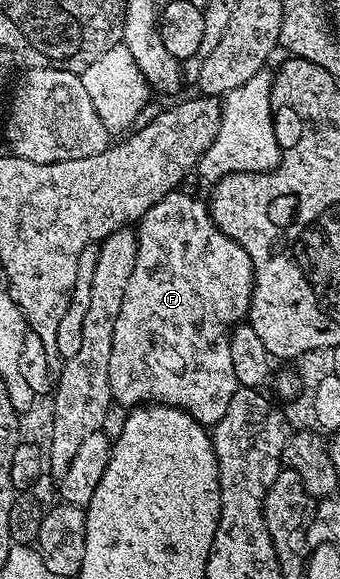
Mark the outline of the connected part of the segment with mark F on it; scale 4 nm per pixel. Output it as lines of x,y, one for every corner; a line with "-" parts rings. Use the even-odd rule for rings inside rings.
176,192
167,194
153,208
149,208
137,222
137,237
139,247
133,272
129,275
129,284
125,284
125,300
121,300
121,312
117,312
117,324
113,324
113,352
109,352
109,388
112,399
126,408
134,408
144,404
155,403
160,406
177,406
186,414
191,414
203,426
213,428
229,412
229,400
233,400
233,392
240,387
237,376
233,376
233,359
229,356
229,328
242,323
247,316
247,309
251,306
253,292
253,266
249,260
249,252
237,244
229,236
215,226
206,201
194,198
191,194

